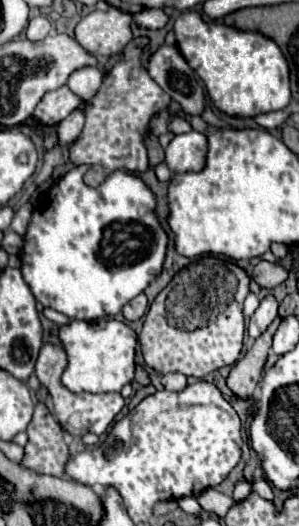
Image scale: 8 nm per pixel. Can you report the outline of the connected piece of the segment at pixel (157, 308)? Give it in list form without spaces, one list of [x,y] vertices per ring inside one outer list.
[[[232,264],[232,270],[238,274],[238,292],[234,296],[234,302],[214,322],[210,322],[206,328],[186,332],[186,330],[180,330],[176,326],[170,326],[166,320],[166,310],[164,310],[164,300],[170,292],[170,286],[164,288],[156,296],[156,300],[150,304],[150,310],[144,318],[144,328],[140,332],[140,348],[142,348],[146,364],[152,370],[156,370],[160,374],[180,372],[184,376],[194,376],[194,378],[202,380],[206,374],[220,370],[222,366],[230,366],[238,360],[240,350],[242,350],[242,336],[244,336],[242,302],[244,302],[246,294],[250,292],[250,288],[248,288],[250,276],[240,266]]]

